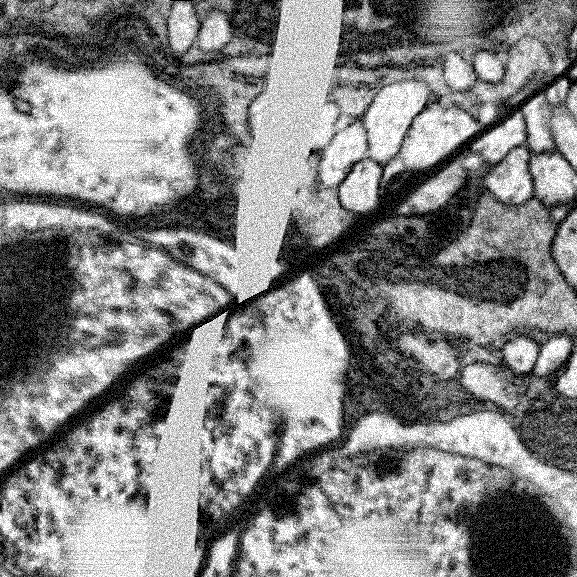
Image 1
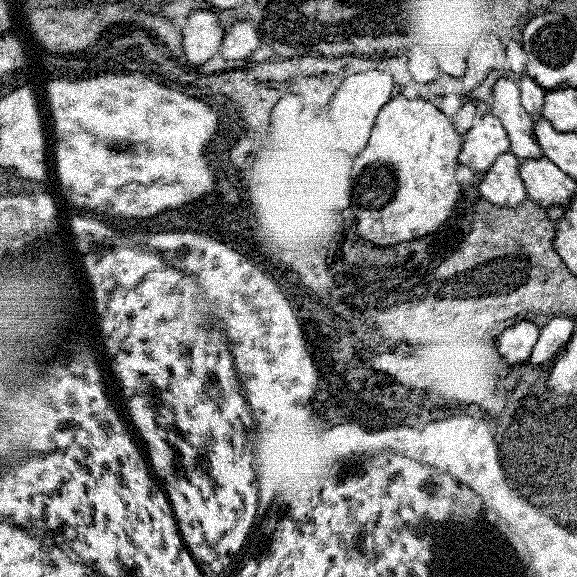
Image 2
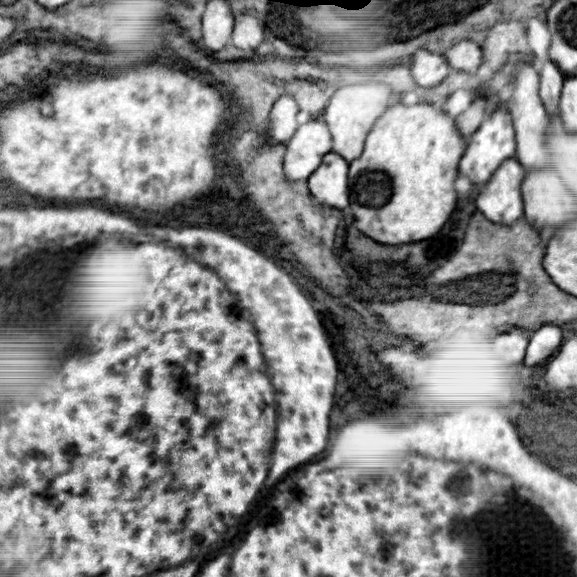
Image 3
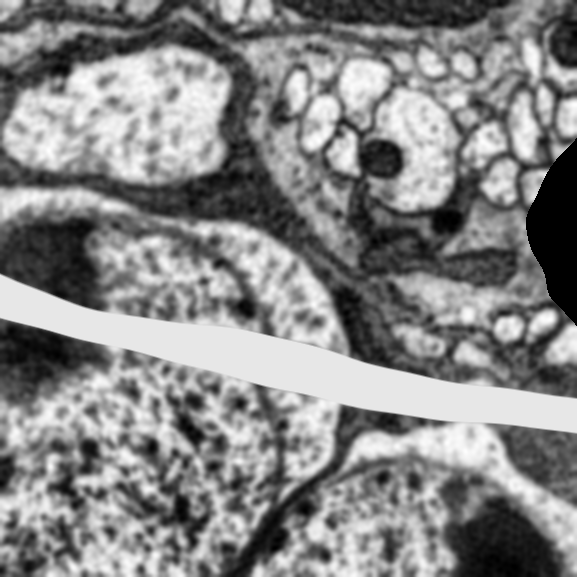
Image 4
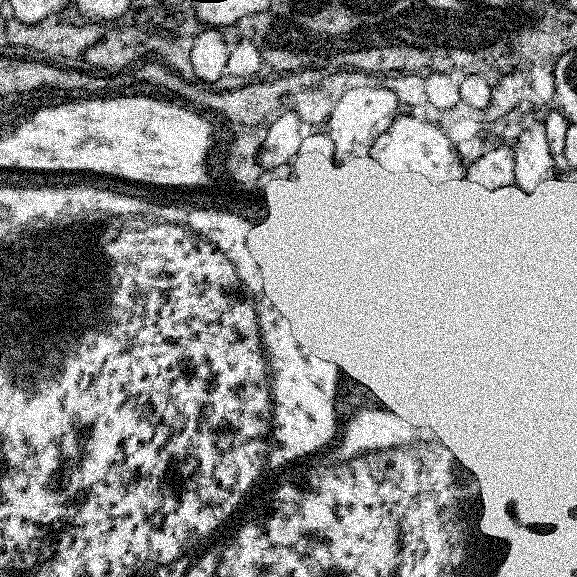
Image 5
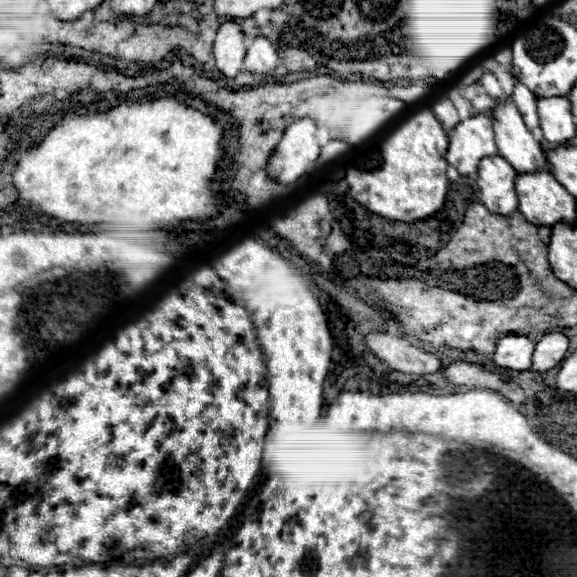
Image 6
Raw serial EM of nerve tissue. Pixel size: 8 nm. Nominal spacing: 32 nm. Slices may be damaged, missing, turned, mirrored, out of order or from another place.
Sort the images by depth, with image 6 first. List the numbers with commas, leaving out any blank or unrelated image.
6, 5, 4, 3, 2, 1

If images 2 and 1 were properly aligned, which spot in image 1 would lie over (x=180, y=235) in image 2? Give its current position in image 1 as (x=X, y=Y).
(x=176, y=231)

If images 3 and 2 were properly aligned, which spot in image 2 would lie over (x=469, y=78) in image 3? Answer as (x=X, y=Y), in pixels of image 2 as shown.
(x=458, y=85)

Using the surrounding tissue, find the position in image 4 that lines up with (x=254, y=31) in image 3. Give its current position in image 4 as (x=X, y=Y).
(x=267, y=2)

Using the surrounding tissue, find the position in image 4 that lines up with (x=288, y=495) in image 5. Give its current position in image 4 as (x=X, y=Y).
(x=293, y=521)

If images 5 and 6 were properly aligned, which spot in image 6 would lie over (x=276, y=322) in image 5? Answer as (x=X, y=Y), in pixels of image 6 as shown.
(x=269, y=321)

